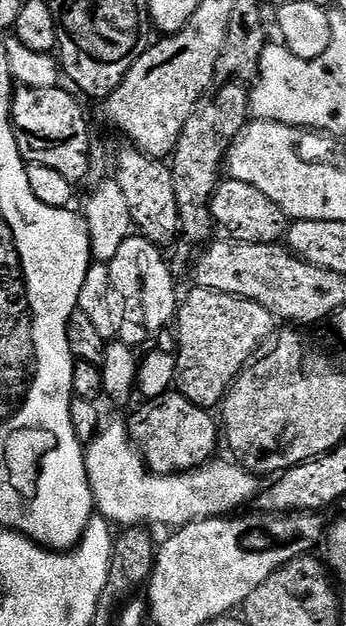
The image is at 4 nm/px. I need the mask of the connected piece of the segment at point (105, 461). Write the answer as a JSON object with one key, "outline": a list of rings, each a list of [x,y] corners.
{"outline":[[[111,422],[100,429],[99,435],[86,443],[87,479],[91,485],[91,495],[95,497],[95,509],[108,523],[120,522],[123,528],[156,528],[155,526],[171,526],[178,528],[190,522],[199,522],[202,518],[222,518],[236,513],[238,506],[254,499],[260,493],[260,479],[248,474],[242,466],[234,461],[208,461],[196,470],[188,470],[185,474],[155,474],[147,469],[147,463],[136,443],[132,431],[123,422]]]}

